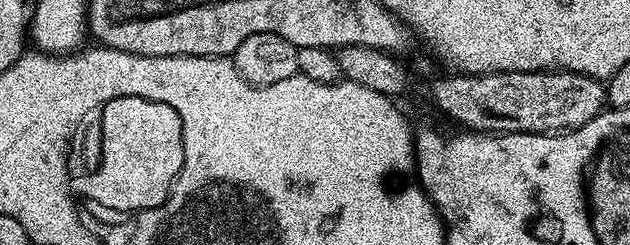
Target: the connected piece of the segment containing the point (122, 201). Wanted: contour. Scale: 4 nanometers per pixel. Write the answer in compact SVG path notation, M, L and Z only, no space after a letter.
M121 99L105 113L105 163L99 175L72 185L79 191L113 207L141 207L161 201L165 187L181 163L184 149L183 126L165 103Z

